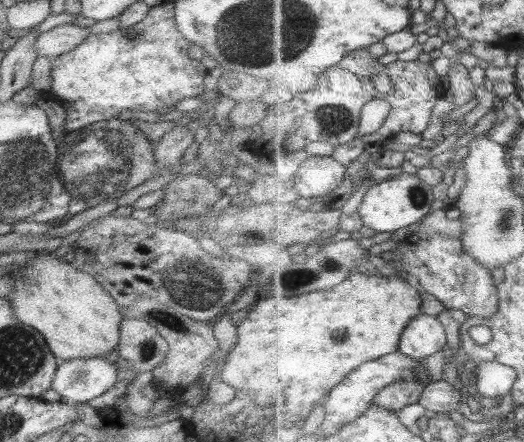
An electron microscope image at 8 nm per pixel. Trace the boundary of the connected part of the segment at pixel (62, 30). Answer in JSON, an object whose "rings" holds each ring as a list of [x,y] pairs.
{"rings":[[[77,24],[60,25],[42,32],[38,36],[35,46],[39,56],[53,58],[72,51],[89,34],[88,28],[78,27]]]}

